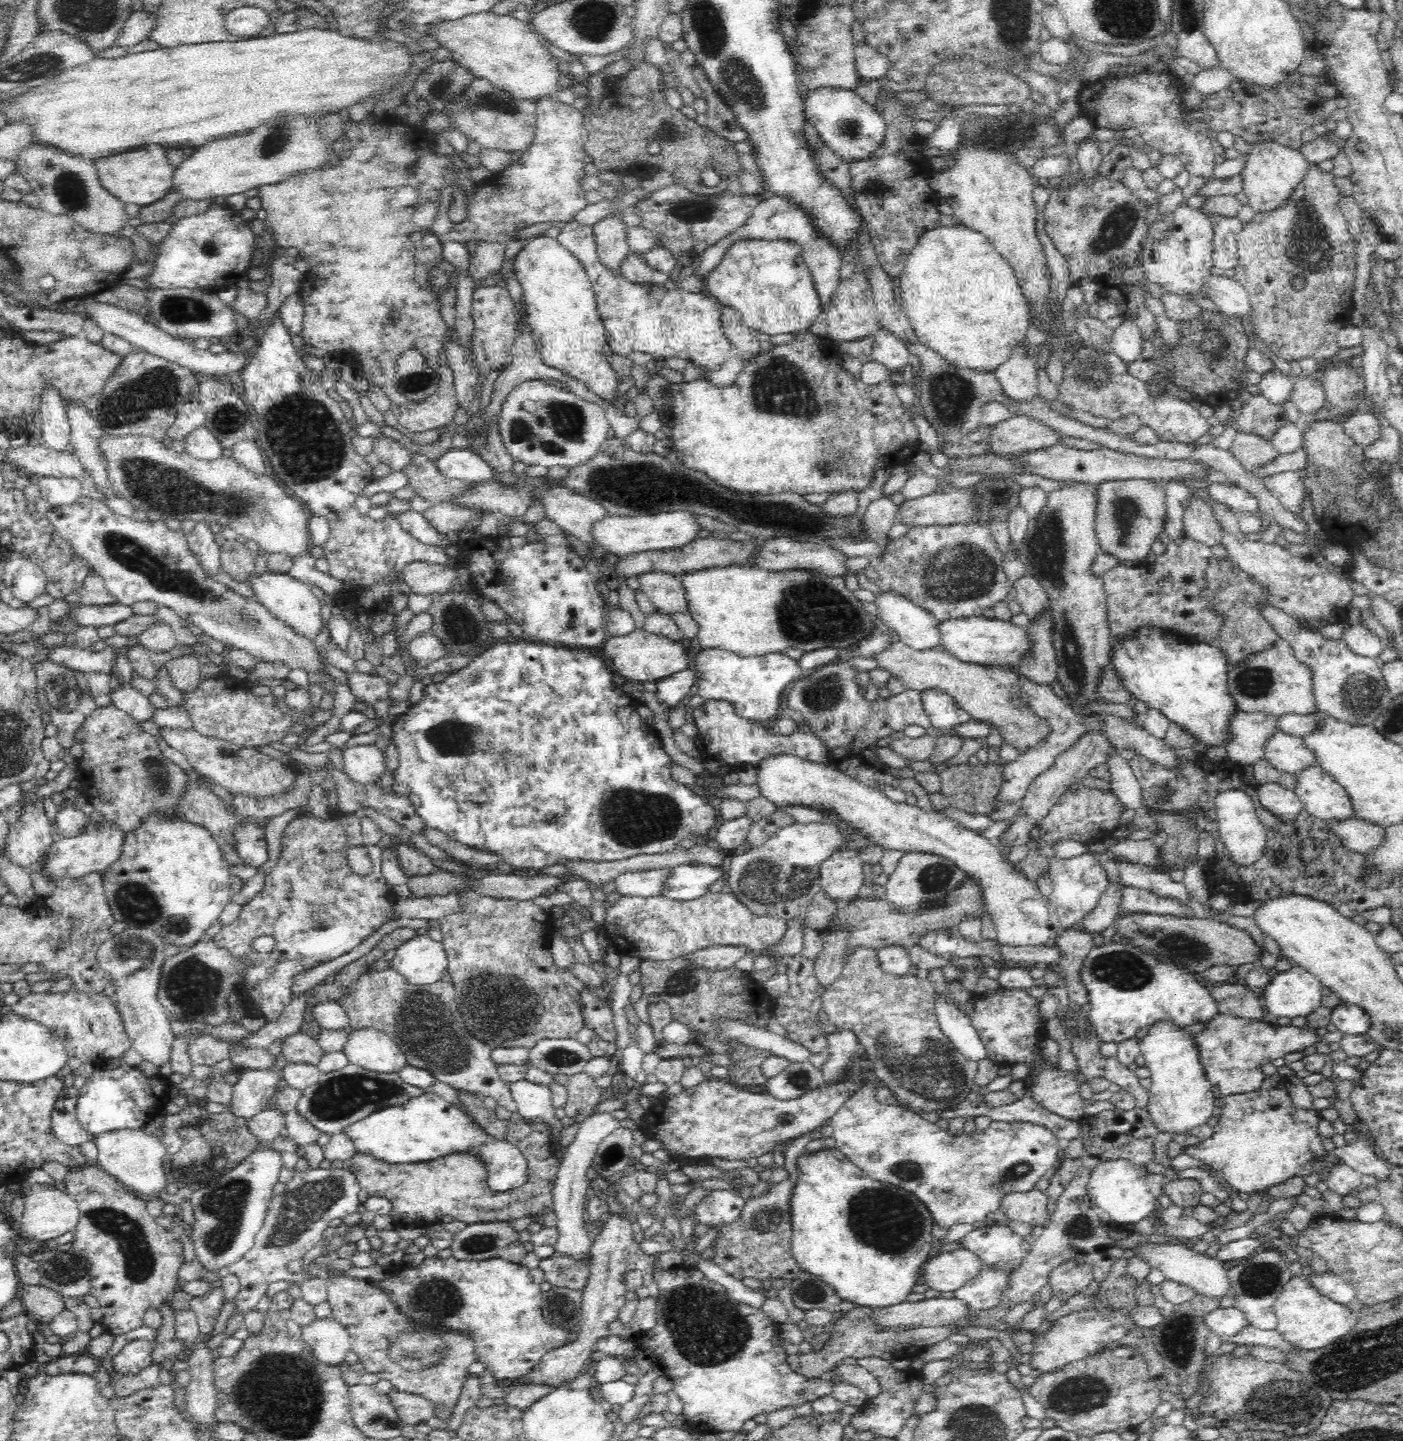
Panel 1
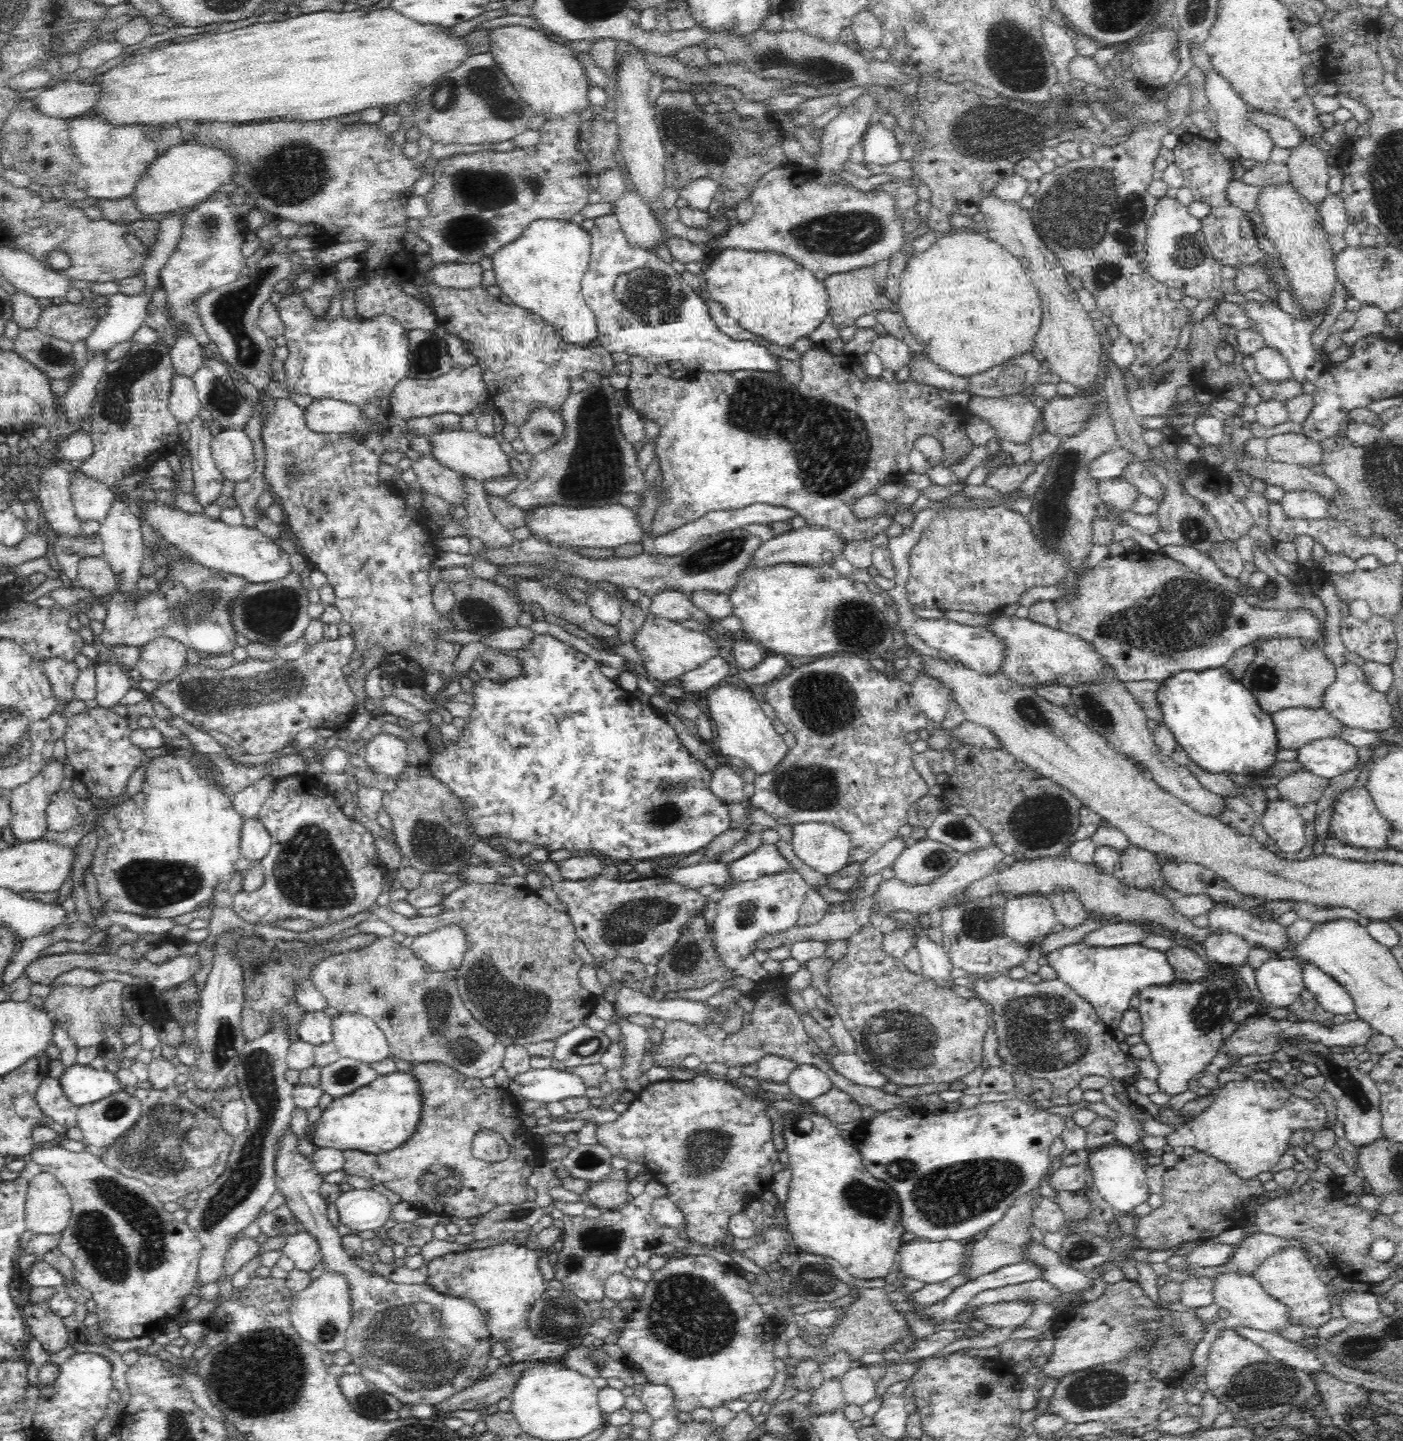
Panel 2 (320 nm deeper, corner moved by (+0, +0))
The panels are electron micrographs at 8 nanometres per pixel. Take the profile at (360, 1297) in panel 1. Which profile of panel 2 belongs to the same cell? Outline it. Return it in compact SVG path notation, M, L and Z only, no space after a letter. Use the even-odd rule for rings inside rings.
M289 1130L289 1134L283 1139L281 1143L281 1150L279 1151L277 1161L276 1161L276 1186L278 1190L282 1192L283 1196L286 1199L286 1204L289 1205L289 1208L294 1212L296 1219L302 1223L303 1230L309 1232L309 1235L318 1243L320 1247L320 1252L322 1255L322 1266L324 1266L323 1272L328 1274L337 1274L338 1276L344 1277L344 1280L348 1283L348 1290L350 1295L351 1309L352 1309L352 1318L347 1330L346 1344L345 1349L351 1357L351 1362L354 1363L357 1367L360 1368L360 1374L362 1378L366 1379L366 1382L374 1383L374 1386L378 1387L378 1390L383 1390L388 1394L391 1394L393 1397L396 1397L402 1401L405 1405L414 1405L414 1404L436 1404L446 1400L454 1392L458 1392L463 1388L468 1388L475 1380L478 1380L482 1377L481 1370L483 1366L486 1366L486 1362L492 1358L491 1356L491 1346L494 1343L493 1338L490 1336L489 1330L486 1326L486 1319L483 1317L483 1314L479 1311L479 1308L476 1308L470 1300L456 1298L452 1296L446 1296L446 1294L440 1294L434 1289L429 1287L426 1284L405 1284L405 1283L396 1283L388 1278L382 1277L378 1273L366 1272L362 1266L358 1266L358 1262L348 1254L348 1251L344 1249L342 1245L342 1235L338 1233L338 1227L332 1224L332 1220L327 1216L327 1206L322 1192L320 1192L320 1185L322 1183L322 1174L318 1172L318 1169L314 1168L312 1165L311 1158L306 1158L300 1155L300 1152L297 1150L299 1141L292 1135L292 1131Z

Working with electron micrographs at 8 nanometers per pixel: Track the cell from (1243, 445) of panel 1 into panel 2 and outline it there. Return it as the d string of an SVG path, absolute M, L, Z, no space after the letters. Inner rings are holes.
M1282 433L1265 439L1268 458L1290 464L1310 467L1320 464L1321 448L1319 442L1312 442L1301 433Z

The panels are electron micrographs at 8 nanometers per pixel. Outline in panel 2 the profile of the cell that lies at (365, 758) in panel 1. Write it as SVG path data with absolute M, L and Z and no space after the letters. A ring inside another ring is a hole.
M391 734L374 736L364 749L366 764L376 774L396 780L407 767L406 742Z

